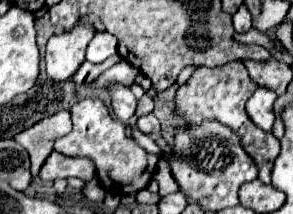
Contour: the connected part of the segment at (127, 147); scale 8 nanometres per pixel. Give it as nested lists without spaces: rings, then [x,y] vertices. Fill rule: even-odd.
[[[86,98],[72,106],[72,132],[56,140],[54,150],[66,156],[86,156],[96,166],[96,176],[104,184],[104,190],[116,194],[136,194],[148,186],[156,172],[158,156],[148,154],[138,142],[124,134],[120,120],[112,118],[100,98]]]

